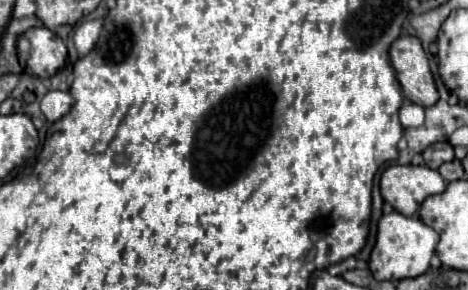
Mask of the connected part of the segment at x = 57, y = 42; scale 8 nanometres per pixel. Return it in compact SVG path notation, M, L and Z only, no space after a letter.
M29 28L23 34L29 40L29 54L23 60L23 68L37 78L51 78L65 66L67 46L49 28Z

